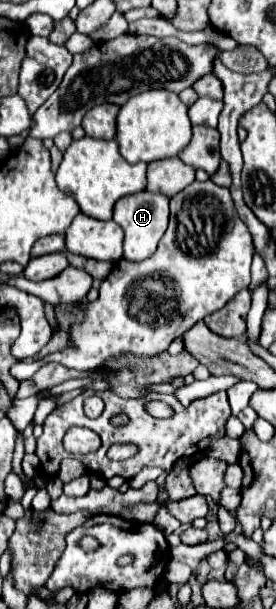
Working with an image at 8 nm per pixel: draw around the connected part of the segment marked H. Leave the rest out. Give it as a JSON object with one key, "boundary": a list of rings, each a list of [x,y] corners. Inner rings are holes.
{"boundary":[[[148,190],[124,196],[116,202],[114,222],[118,226],[122,226],[122,230],[124,230],[124,258],[126,260],[140,262],[156,252],[158,242],[168,228],[168,216],[170,216],[168,204],[170,204],[170,200],[164,194],[152,194]]]}

